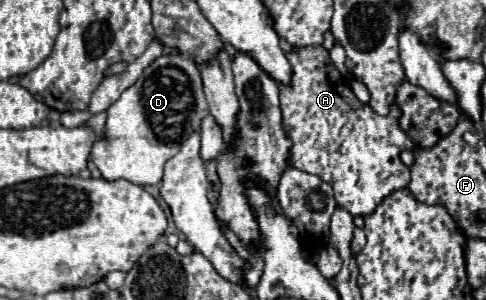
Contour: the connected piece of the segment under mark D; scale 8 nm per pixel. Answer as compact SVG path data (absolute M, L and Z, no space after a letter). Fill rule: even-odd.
M162 54L156 58L138 78L134 86L130 86L110 108L108 108L108 120L102 140L98 140L92 148L90 160L98 166L102 172L102 178L108 182L114 180L128 180L132 184L148 186L148 184L160 184L164 174L164 164L176 156L180 150L180 144L184 138L188 138L194 130L200 128L202 118L208 114L206 98L202 92L202 80L196 64L182 54Z

